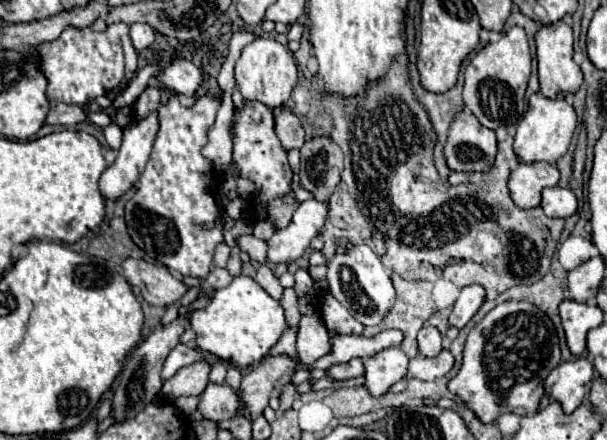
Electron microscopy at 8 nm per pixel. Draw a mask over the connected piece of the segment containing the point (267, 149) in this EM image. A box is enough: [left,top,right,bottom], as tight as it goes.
[231,101,299,229]

